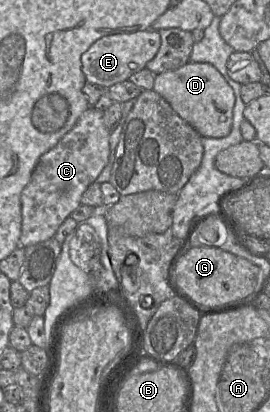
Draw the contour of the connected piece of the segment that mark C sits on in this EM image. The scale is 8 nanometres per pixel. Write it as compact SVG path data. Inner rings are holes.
M89 107L57 145L41 156L30 182L21 193L20 246L26 248L52 238L64 220L81 204L83 192L96 181L108 162L109 137L103 112Z

